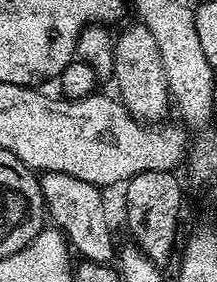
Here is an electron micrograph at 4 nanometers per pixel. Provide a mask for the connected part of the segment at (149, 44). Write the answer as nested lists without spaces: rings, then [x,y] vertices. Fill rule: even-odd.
[[[134,21],[131,27],[117,32],[114,41],[114,74],[112,83],[118,86],[117,98],[126,106],[132,118],[147,125],[157,125],[171,114],[172,100],[168,73],[164,73],[164,60],[160,57],[160,49],[152,33],[141,21]]]

